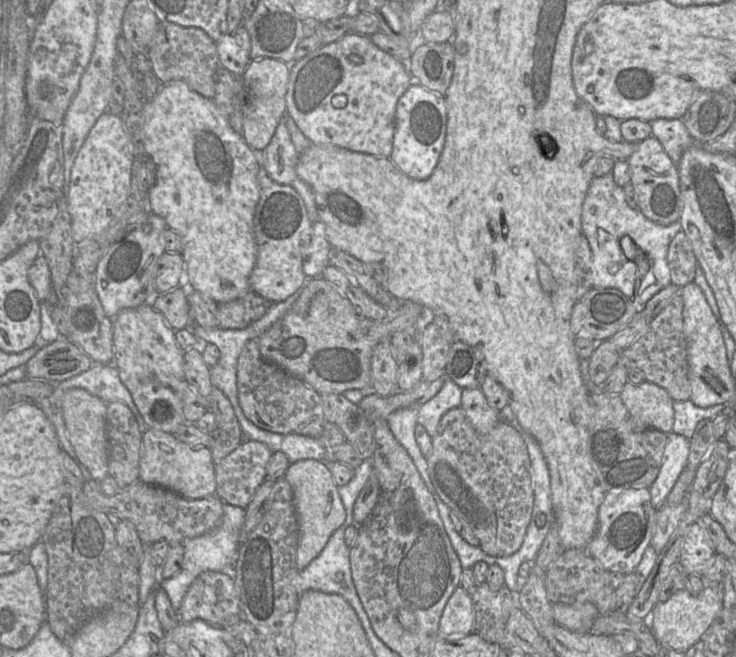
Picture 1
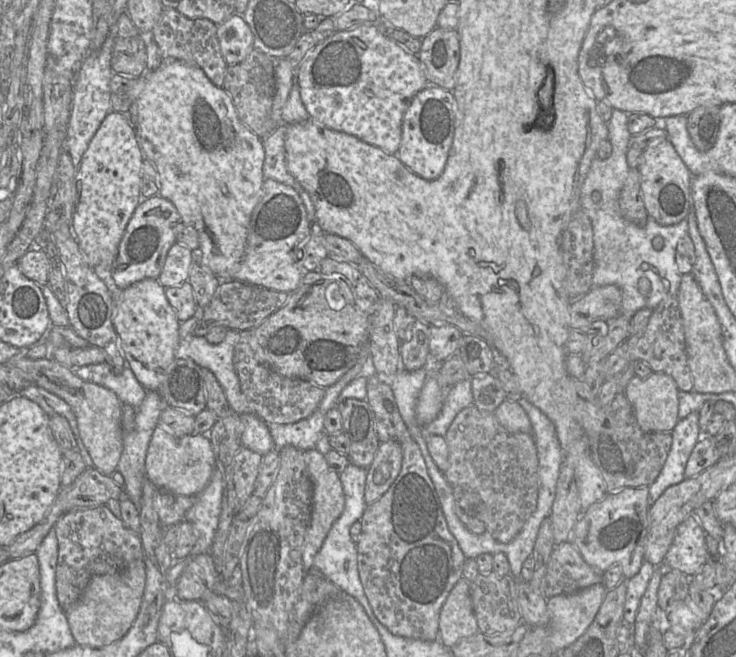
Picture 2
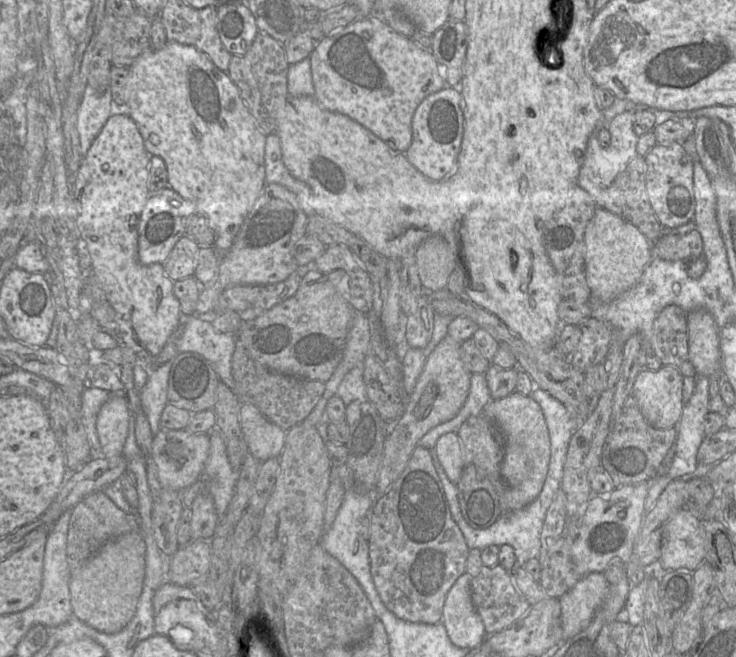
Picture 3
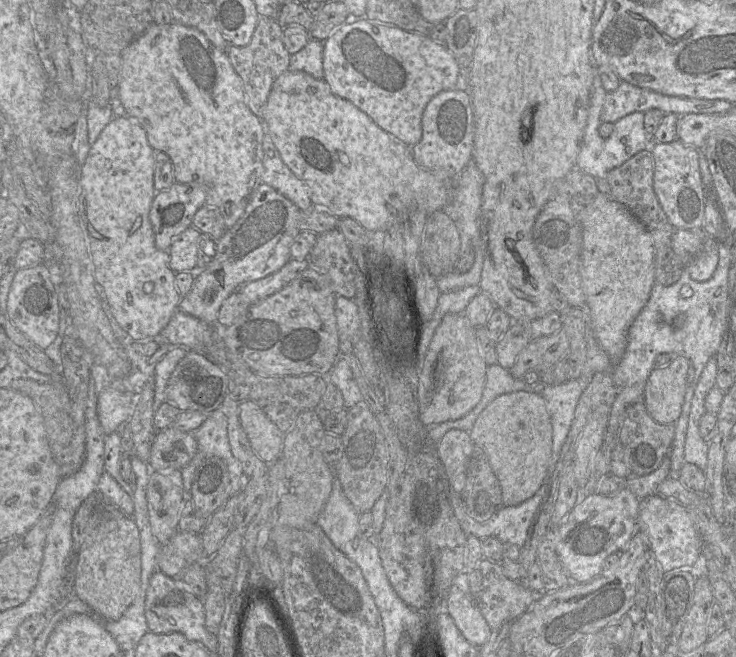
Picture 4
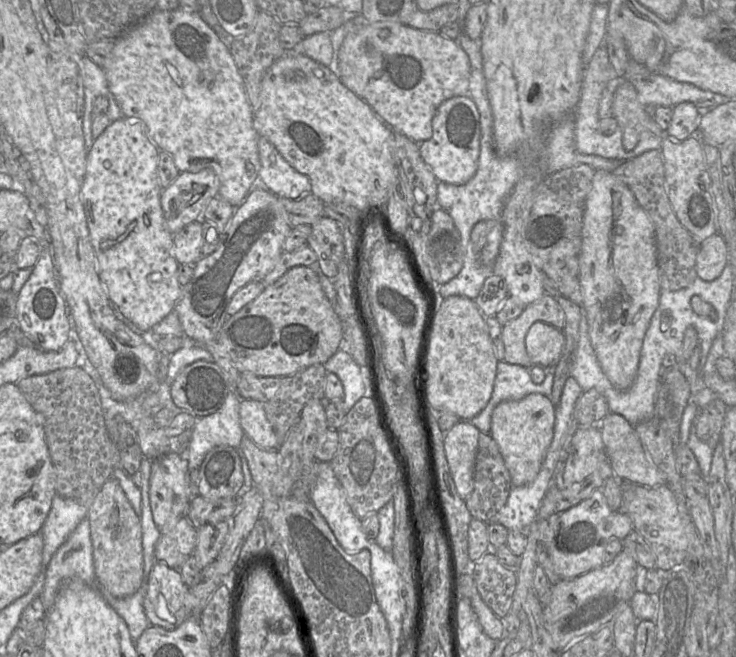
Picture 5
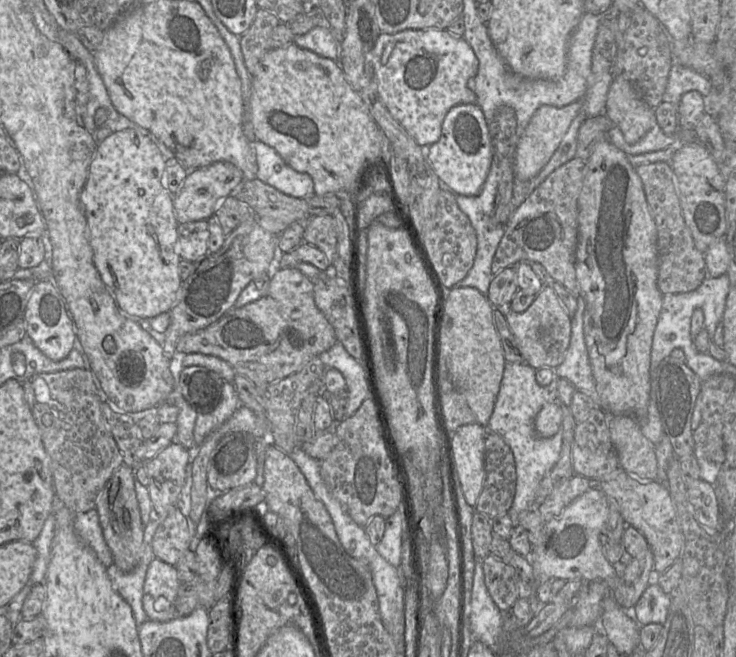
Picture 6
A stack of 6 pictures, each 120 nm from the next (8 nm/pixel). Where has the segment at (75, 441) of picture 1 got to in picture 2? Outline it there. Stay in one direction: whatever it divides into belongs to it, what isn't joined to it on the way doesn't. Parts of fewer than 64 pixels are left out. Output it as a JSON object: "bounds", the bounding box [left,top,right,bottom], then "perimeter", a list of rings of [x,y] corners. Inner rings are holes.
{"bounds":[5,356,124,475],"perimeter":[[[14,356],[5,364],[20,369],[32,384],[63,399],[75,415],[81,441],[87,449],[94,467],[104,475],[111,475],[117,471],[123,451],[124,436],[121,427],[122,403],[113,391],[82,380],[73,370],[46,357],[30,359],[27,356]]]}

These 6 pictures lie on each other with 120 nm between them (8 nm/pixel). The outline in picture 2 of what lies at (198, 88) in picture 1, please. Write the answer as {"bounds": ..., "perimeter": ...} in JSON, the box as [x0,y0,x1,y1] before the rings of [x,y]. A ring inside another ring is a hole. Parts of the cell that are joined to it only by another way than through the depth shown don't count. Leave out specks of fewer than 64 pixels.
{"bounds":[149,8,228,87],"perimeter":[[[163,8],[161,17],[149,36],[157,44],[163,61],[180,61],[197,66],[215,86],[223,87],[228,64],[221,53],[217,27],[209,19],[191,19],[174,8]]]}

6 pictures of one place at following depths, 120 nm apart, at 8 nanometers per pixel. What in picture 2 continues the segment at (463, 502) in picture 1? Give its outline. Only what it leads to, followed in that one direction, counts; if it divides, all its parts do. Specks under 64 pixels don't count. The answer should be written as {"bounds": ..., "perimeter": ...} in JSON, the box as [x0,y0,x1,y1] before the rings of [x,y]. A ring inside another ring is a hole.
{"bounds":[443,405,539,543],"perimeter":[[[471,405],[456,415],[444,437],[449,450],[449,467],[443,472],[445,479],[453,488],[468,486],[474,490],[485,505],[485,512],[480,513],[480,519],[485,523],[486,532],[501,543],[511,542],[537,507],[539,464],[533,436],[508,432],[494,412]]]}

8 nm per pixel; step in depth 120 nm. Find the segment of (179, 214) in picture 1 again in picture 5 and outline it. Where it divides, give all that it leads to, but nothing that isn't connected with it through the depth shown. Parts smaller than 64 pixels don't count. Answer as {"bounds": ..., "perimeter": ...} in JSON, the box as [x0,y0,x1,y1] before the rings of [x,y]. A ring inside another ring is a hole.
{"bounds":[102,8,260,207],"perimeter":[[[177,8],[171,11],[154,9],[144,19],[132,25],[114,40],[109,58],[102,67],[108,81],[109,90],[118,102],[125,118],[140,122],[149,138],[156,147],[169,153],[180,172],[197,173],[203,169],[212,169],[219,178],[220,187],[218,197],[229,202],[233,207],[240,206],[247,195],[259,182],[260,159],[258,154],[258,140],[260,135],[254,128],[254,110],[251,107],[242,76],[235,64],[226,41],[222,41],[215,31],[203,20],[198,12]]]}

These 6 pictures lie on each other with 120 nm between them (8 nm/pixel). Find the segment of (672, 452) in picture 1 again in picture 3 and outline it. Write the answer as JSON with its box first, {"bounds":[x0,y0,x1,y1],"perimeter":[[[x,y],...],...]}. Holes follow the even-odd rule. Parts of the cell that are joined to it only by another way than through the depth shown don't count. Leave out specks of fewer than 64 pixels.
{"bounds":[644,375,709,513],"perimeter":[[[704,375],[696,376],[696,385],[694,392],[689,401],[684,406],[679,422],[674,426],[676,429],[676,452],[671,463],[671,466],[666,473],[657,475],[653,481],[650,482],[648,493],[644,503],[645,513],[649,513],[655,506],[660,494],[666,486],[674,479],[693,473],[697,464],[697,451],[706,436],[704,433],[704,418],[709,412],[709,377]]]}

